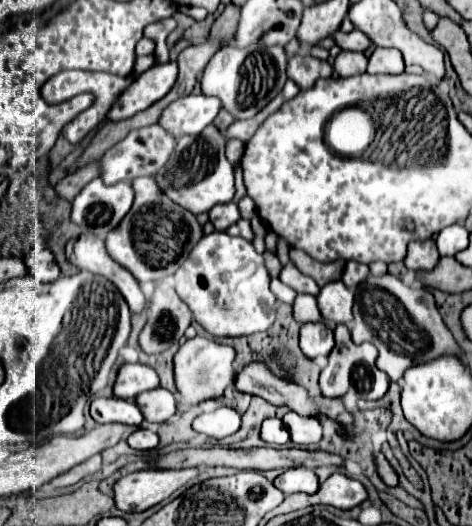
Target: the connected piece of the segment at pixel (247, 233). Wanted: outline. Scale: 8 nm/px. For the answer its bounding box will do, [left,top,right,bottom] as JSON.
[228,219,254,241]

